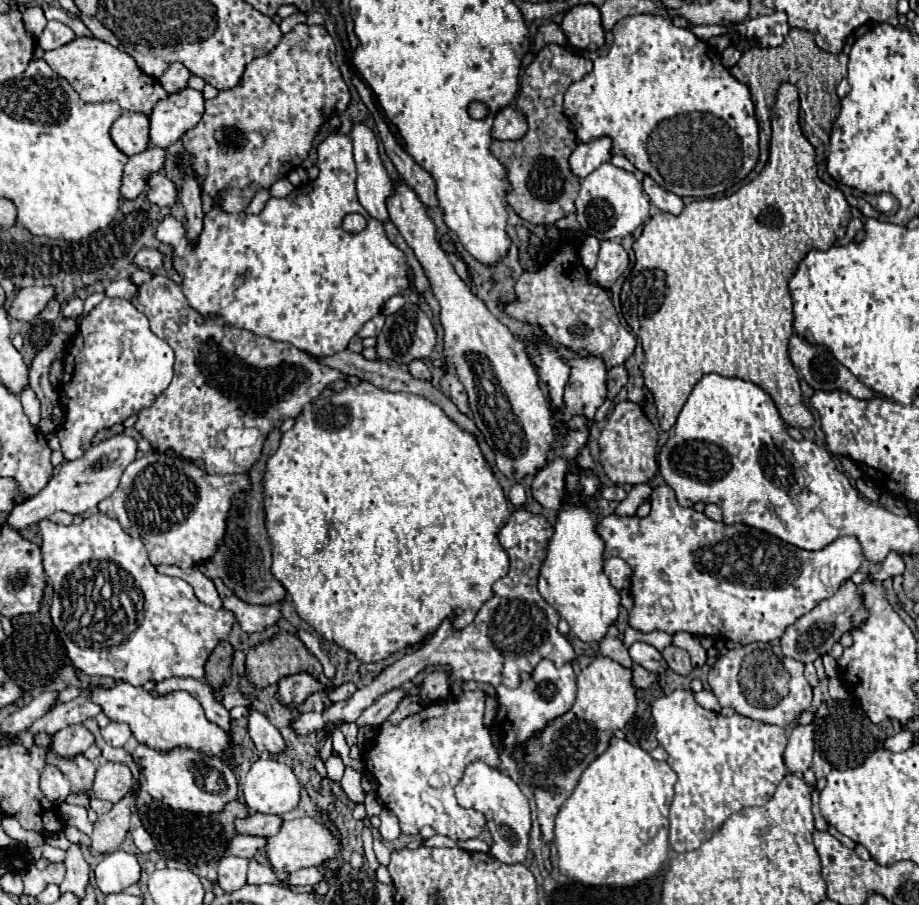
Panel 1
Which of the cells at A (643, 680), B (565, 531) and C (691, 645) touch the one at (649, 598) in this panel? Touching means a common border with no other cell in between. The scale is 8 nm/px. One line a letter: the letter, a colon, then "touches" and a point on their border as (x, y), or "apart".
A: apart
B: touches (601, 539)
C: touches (686, 631)

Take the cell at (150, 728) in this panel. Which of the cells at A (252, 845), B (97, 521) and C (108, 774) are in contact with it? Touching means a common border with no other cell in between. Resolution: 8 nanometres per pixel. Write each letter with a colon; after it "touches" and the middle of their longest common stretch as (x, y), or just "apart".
A: apart
B: touches (129, 683)
C: apart

